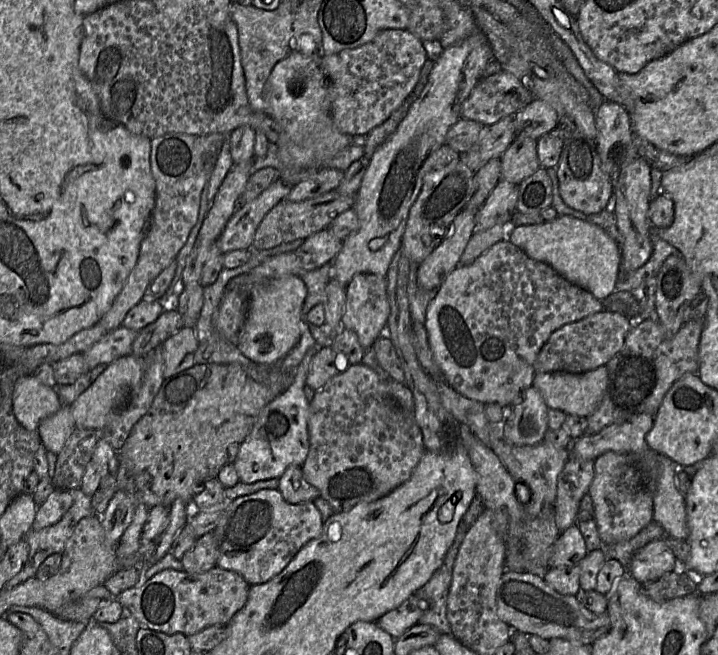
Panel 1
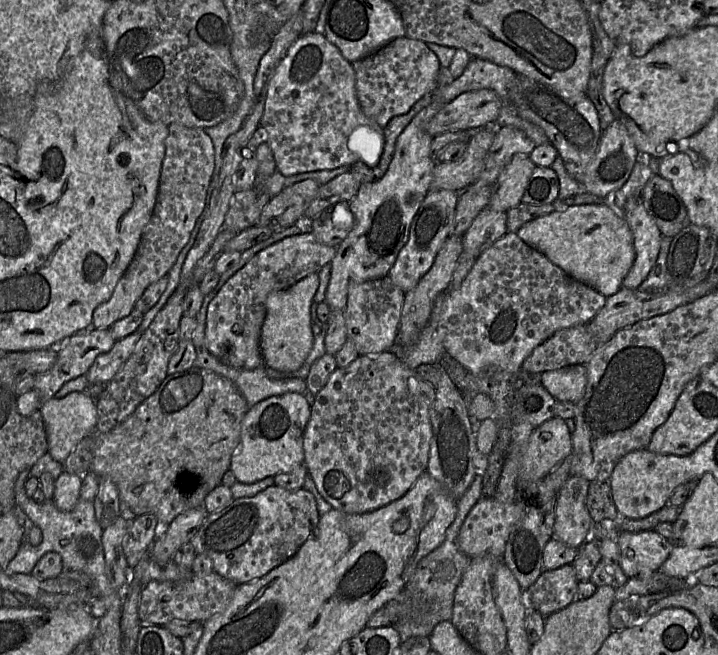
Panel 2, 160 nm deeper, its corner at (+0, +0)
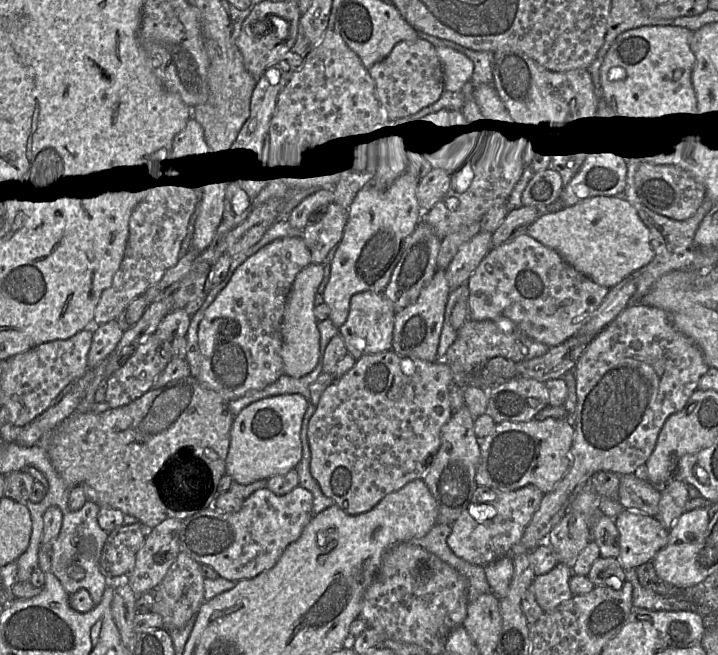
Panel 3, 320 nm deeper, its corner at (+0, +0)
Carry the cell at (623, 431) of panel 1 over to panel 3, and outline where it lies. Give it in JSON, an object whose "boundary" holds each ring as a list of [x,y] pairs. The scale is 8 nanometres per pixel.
{"boundary":[[[478,486],[467,508],[452,524],[452,532],[447,538],[449,548],[465,562],[482,567],[509,556],[512,547],[519,542],[539,508],[544,495],[545,493],[534,486],[513,491]]]}

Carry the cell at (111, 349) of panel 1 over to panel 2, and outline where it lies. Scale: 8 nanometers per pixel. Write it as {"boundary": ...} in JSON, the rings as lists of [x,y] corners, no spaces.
{"boundary":[[[91,328],[66,338],[57,346],[58,357],[54,366],[47,372],[35,375],[33,390],[39,394],[43,403],[48,401],[66,382],[85,375],[96,357],[109,352],[115,342],[110,329]]]}

